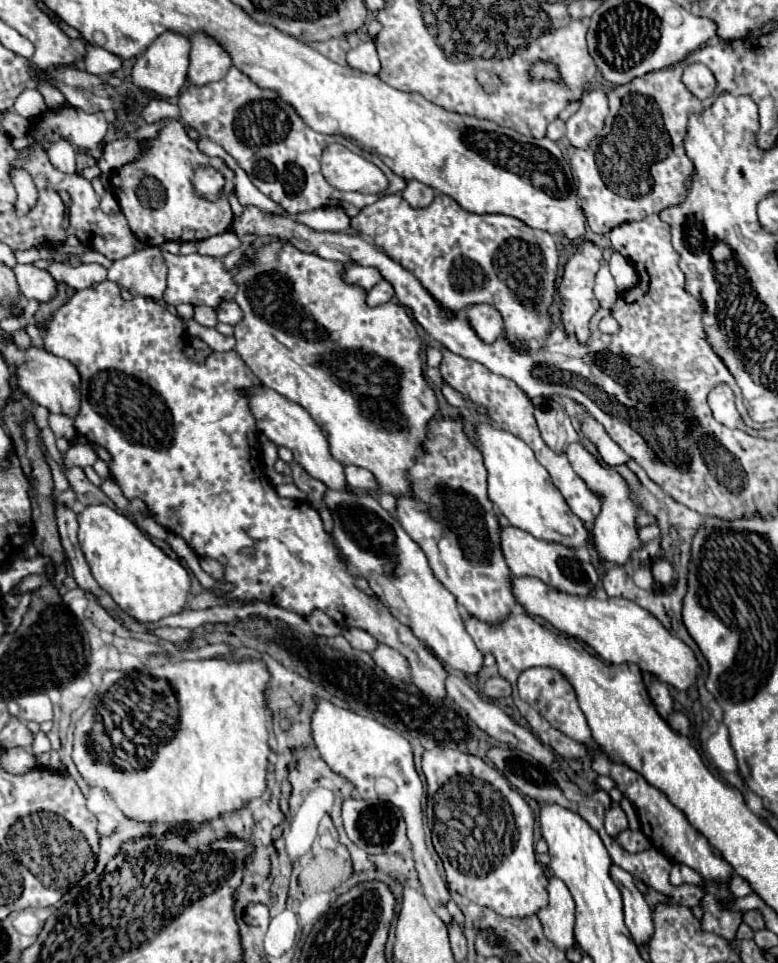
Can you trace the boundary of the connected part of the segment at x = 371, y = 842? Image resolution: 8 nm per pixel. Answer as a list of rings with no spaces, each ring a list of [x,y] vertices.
[[[347,797],[341,805],[341,817],[343,817],[343,825],[345,825],[345,831],[347,831],[349,839],[359,849],[367,851],[369,855],[377,855],[377,853],[401,855],[403,851],[411,851],[411,843],[407,839],[407,827],[405,827],[403,813],[401,813],[399,807],[395,807],[391,803],[383,803],[379,799],[365,801],[365,799]]]

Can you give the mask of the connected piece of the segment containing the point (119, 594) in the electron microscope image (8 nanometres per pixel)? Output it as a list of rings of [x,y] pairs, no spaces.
[[[91,505],[83,513],[79,513],[79,545],[85,555],[85,561],[91,569],[91,575],[99,583],[99,587],[111,595],[115,605],[123,609],[129,617],[137,621],[159,621],[169,615],[177,615],[187,605],[187,595],[191,587],[191,579],[187,569],[177,561],[169,559],[159,547],[155,547],[147,535],[143,535],[133,521],[125,515],[115,513],[107,505]]]

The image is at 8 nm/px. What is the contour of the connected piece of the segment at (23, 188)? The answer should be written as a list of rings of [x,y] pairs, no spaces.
[[[23,169],[13,171],[11,173],[11,179],[13,179],[13,185],[15,185],[17,195],[19,195],[17,205],[15,205],[17,207],[17,213],[19,215],[25,215],[35,205],[35,201],[37,201],[37,189],[35,189],[29,173],[25,173]]]

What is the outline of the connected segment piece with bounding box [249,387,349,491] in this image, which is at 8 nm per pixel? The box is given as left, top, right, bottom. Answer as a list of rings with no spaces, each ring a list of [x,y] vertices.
[[[255,387],[249,391],[251,393],[251,411],[257,419],[257,429],[265,433],[275,445],[287,447],[293,453],[293,459],[317,481],[323,481],[327,489],[331,491],[349,491],[347,479],[345,479],[345,469],[339,461],[335,461],[329,453],[329,443],[327,437],[323,435],[321,427],[299,407],[297,403],[291,403],[289,399],[283,399],[277,391],[271,391],[267,387]]]

